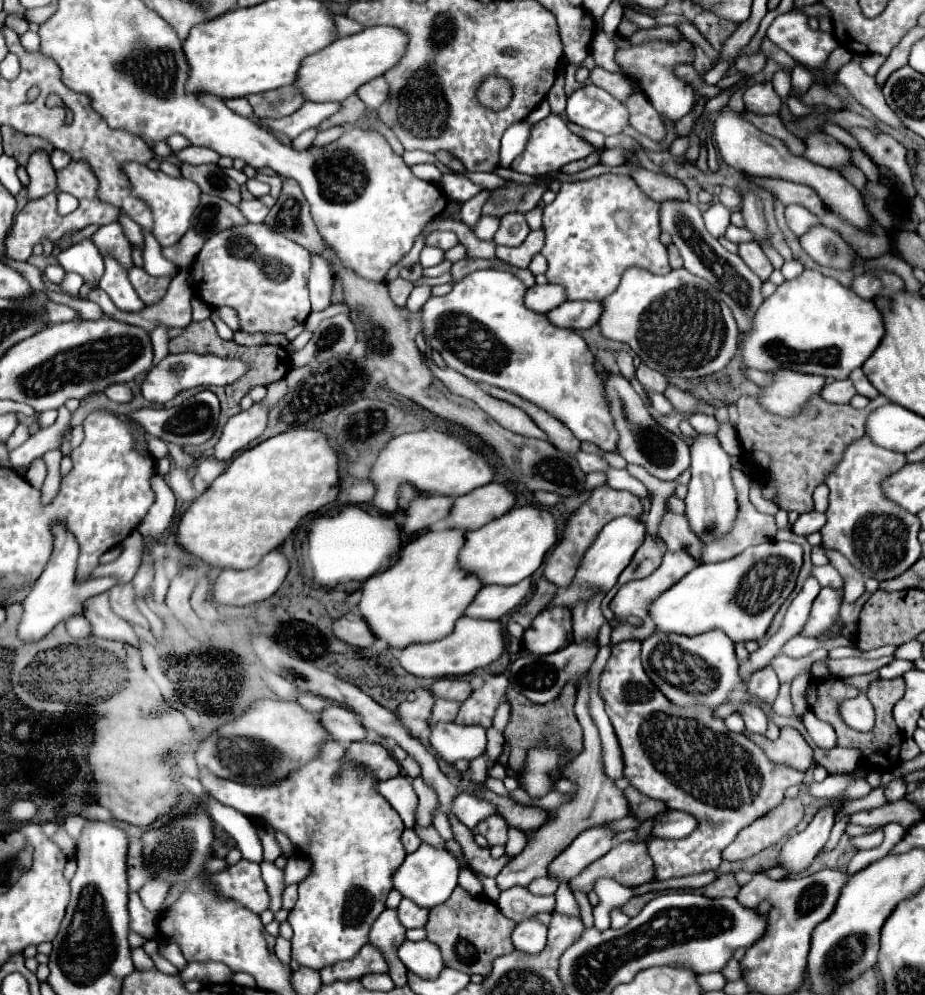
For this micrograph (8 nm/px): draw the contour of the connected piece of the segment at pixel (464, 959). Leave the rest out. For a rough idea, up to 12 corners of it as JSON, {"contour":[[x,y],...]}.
{"contour":[[456,887],[432,907],[428,941],[446,967],[490,973],[516,923]]}

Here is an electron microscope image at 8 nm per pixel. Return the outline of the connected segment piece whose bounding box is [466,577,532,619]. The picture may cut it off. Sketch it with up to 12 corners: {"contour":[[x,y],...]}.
{"contour":[[530,577],[486,585],[466,609],[474,619],[500,619],[528,599]]}

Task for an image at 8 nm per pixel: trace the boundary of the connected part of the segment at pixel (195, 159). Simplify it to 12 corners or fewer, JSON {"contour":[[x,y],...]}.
{"contour":[[186,147],[176,151],[180,163],[204,163],[220,159],[216,151],[206,147]]}

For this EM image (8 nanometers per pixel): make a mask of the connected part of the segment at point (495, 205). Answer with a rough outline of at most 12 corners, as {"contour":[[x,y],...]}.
{"contour":[[548,181],[496,189],[482,215],[504,217],[536,207]]}

